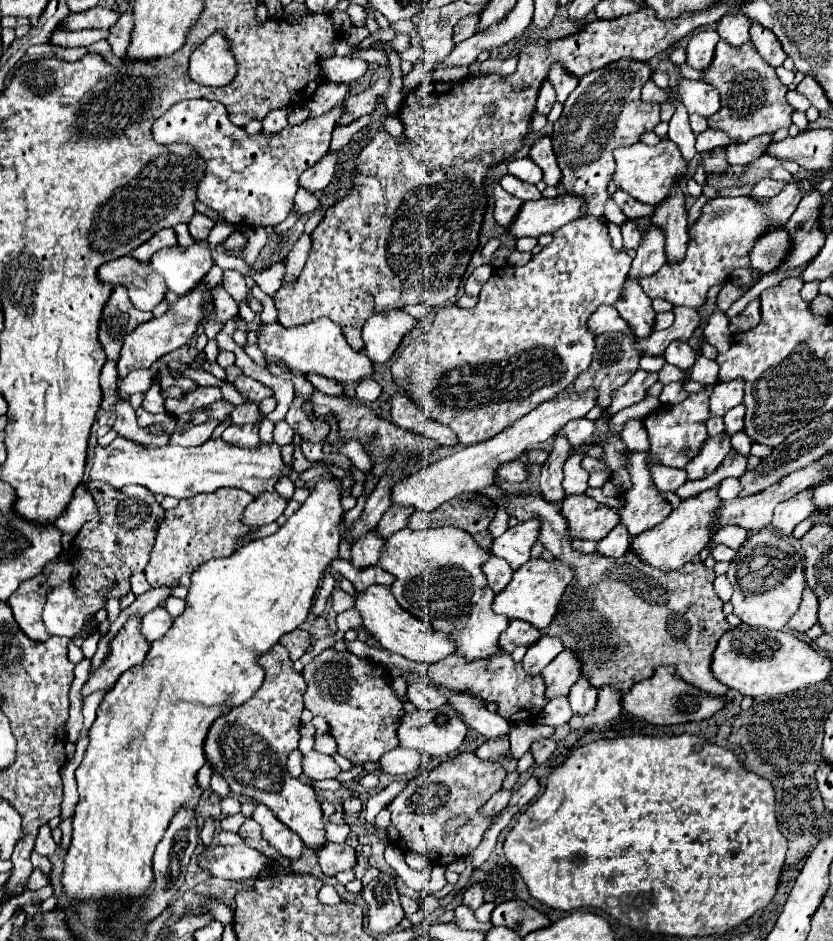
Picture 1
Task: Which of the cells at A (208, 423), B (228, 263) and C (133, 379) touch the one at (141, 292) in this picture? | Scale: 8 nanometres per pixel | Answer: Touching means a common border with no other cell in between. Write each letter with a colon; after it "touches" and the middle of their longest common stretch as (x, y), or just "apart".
A: apart
B: apart
C: apart

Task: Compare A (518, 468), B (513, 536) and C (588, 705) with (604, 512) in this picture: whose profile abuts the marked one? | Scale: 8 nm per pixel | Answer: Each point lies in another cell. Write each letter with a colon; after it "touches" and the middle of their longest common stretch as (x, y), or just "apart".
A: apart
B: apart
C: apart

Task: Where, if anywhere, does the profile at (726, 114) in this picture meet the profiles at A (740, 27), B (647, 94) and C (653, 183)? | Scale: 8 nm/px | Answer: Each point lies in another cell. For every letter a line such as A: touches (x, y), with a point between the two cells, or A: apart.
A: touches (733, 45)
B: apart
C: apart

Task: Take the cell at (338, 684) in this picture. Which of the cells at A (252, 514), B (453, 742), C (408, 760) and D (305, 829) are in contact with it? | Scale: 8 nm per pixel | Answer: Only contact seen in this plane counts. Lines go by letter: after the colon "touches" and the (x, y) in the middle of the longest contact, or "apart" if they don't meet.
A: apart
B: touches (396, 728)
C: touches (386, 752)
D: touches (305, 690)

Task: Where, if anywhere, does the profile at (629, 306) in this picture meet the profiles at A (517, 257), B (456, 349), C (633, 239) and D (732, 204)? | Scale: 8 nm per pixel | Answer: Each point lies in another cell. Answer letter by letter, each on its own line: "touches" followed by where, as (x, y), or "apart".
A: apart
B: touches (620, 290)
C: apart
D: touches (643, 289)

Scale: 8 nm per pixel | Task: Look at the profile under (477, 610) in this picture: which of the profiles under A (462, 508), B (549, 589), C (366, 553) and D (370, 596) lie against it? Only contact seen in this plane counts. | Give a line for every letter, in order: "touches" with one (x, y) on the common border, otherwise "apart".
A: touches (456, 527)
B: touches (496, 612)
C: touches (381, 550)
D: touches (422, 619)

